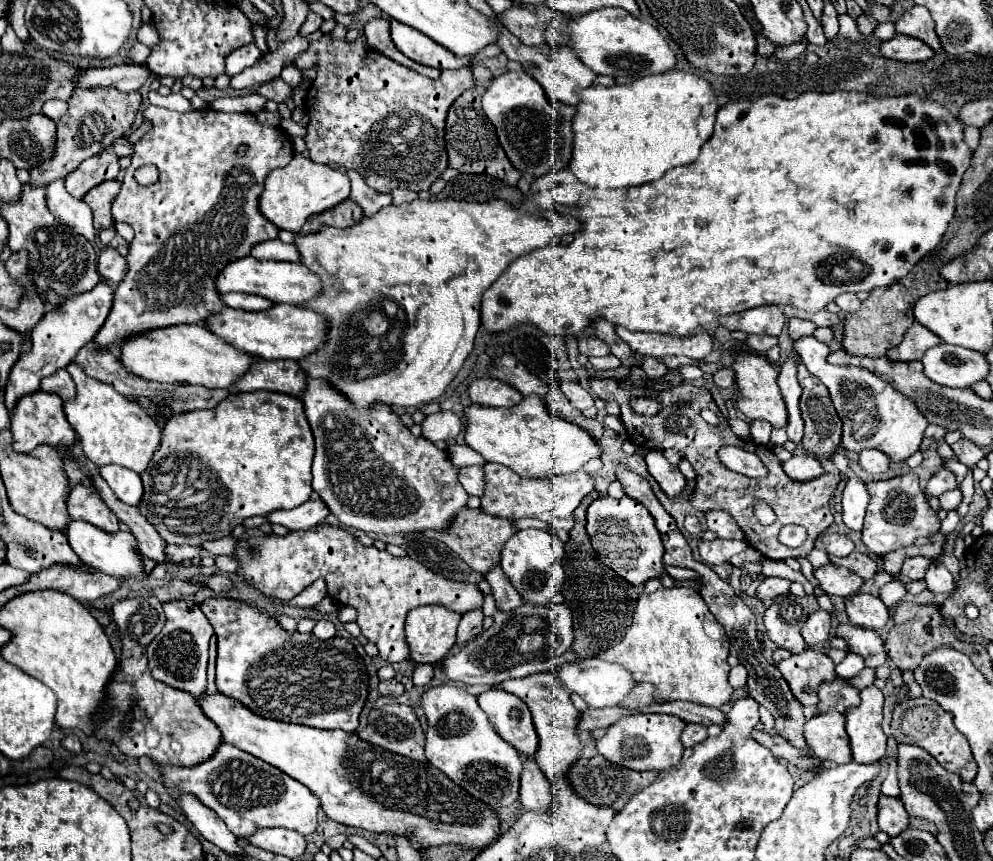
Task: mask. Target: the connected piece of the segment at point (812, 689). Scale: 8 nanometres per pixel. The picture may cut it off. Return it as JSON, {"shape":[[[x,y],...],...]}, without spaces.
{"shape":[[[806,649],[800,655],[780,661],[778,669],[802,705],[816,705],[820,685],[824,681],[832,683],[838,677],[832,659],[816,649]]]}

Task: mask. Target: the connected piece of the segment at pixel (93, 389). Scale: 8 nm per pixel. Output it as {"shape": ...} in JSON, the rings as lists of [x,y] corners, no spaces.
{"shape":[[[74,361],[68,365],[68,373],[76,383],[78,395],[70,401],[64,401],[64,413],[80,437],[86,457],[98,467],[114,463],[142,473],[160,447],[162,429],[158,427],[158,423],[150,415],[146,415],[146,411],[138,407],[138,403],[126,399],[106,383],[88,377],[84,369]]]}

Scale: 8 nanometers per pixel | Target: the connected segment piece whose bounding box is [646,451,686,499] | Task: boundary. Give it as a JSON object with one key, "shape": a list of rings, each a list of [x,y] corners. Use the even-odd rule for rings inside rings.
{"shape":[[[648,451],[646,453],[646,465],[650,475],[660,483],[662,491],[670,497],[670,499],[678,499],[682,497],[684,489],[686,489],[686,477],[680,473],[678,467],[670,465],[662,451]]]}

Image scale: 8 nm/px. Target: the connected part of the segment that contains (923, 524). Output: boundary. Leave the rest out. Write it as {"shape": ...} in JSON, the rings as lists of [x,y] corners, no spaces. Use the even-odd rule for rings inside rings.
{"shape":[[[914,473],[886,481],[872,481],[868,483],[868,493],[870,493],[870,503],[864,519],[862,541],[878,557],[896,551],[900,547],[912,545],[914,539],[918,537],[930,537],[940,529],[940,519],[928,505],[926,495],[920,489],[918,477]]]}

